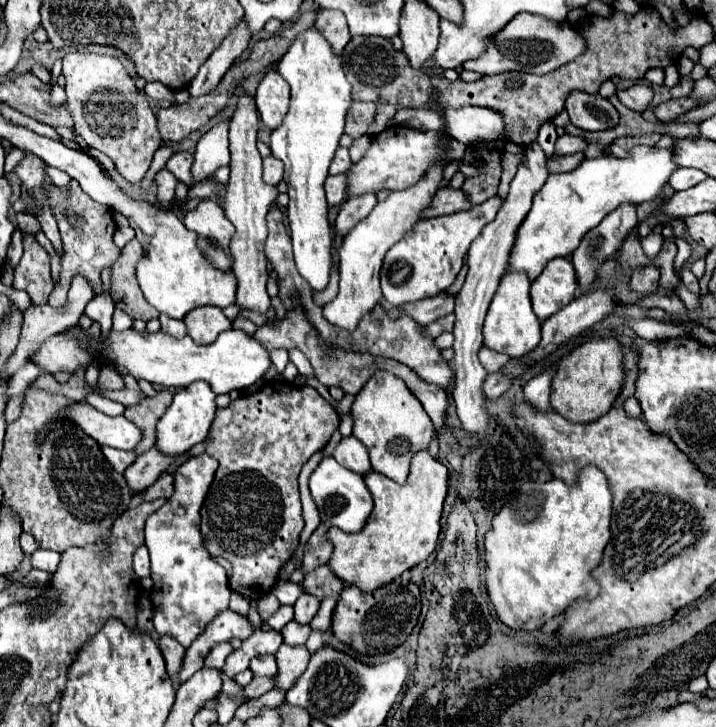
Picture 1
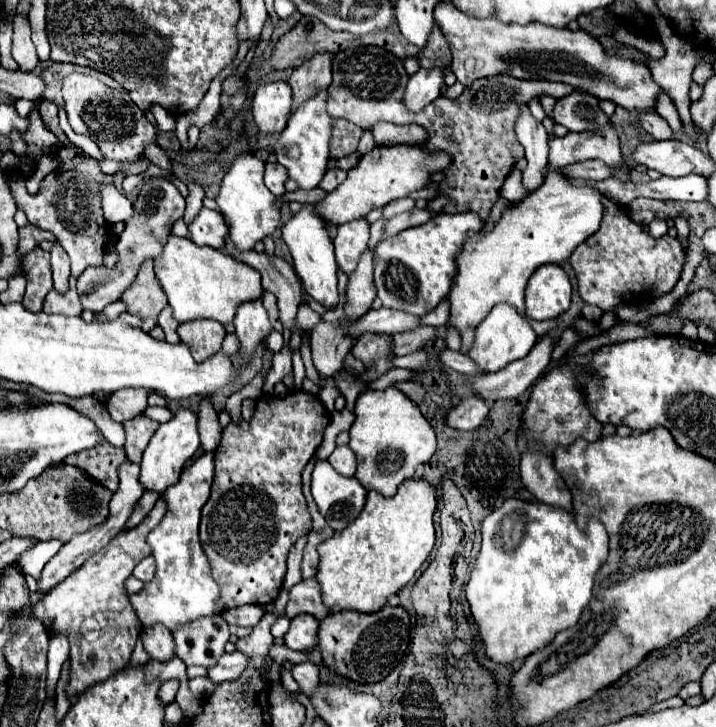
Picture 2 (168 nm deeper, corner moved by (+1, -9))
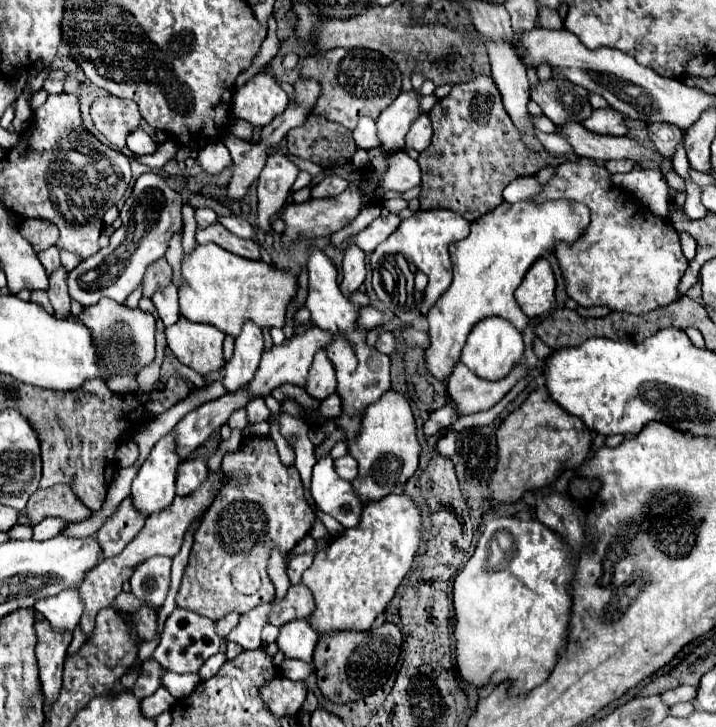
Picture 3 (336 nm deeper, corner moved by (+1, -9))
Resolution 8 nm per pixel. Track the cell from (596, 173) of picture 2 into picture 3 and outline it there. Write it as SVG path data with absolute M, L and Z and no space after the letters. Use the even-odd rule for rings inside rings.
M621 159L621 161L607 161L605 163L605 169L609 173L627 173L633 169L633 161L627 161L627 159Z

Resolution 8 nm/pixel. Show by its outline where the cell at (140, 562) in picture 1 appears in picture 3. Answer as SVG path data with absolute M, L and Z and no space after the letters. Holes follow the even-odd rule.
M151 557L131 577L131 593L153 607L161 607L171 583L171 557Z

